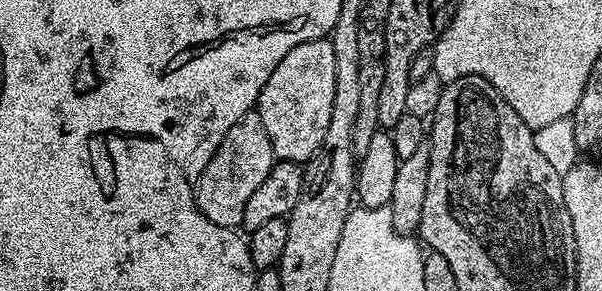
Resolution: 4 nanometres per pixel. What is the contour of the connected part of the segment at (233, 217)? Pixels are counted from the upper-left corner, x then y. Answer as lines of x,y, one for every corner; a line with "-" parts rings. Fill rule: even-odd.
257,112
245,114
224,136
224,140
216,148
212,160
202,170
198,177
198,185
194,188
194,198
198,202
198,211
212,224
229,226
231,228
241,227
244,220
244,208
248,205
248,199
264,176
272,172
275,164
274,149
268,140
268,132
264,132
264,124

